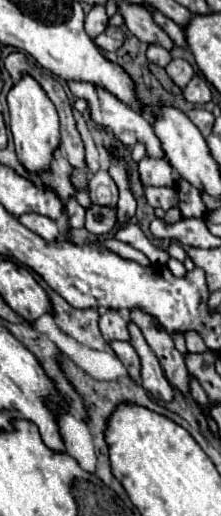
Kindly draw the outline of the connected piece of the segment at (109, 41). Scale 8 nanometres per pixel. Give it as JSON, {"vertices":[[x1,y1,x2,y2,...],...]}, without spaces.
{"vertices":[[105,31,105,33,101,33,101,35,95,39,97,47,101,47,101,49,105,49,105,51,117,51,117,49,123,45,123,41,125,41,125,35,123,35,123,33,113,35,111,31]]}

